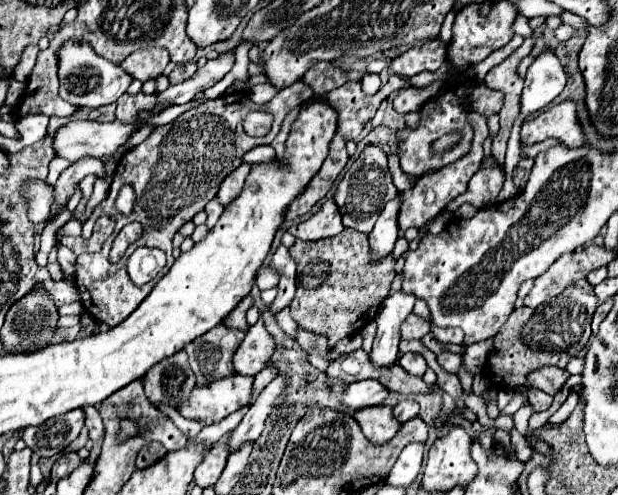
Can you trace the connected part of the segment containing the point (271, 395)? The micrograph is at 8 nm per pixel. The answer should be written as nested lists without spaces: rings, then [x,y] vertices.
[[[275,377],[261,391],[255,405],[249,407],[249,411],[243,415],[241,423],[231,431],[229,441],[227,441],[229,453],[237,453],[245,443],[251,443],[261,435],[265,421],[269,417],[269,411],[275,407],[275,401],[281,395],[281,391],[285,391],[285,377]]]

